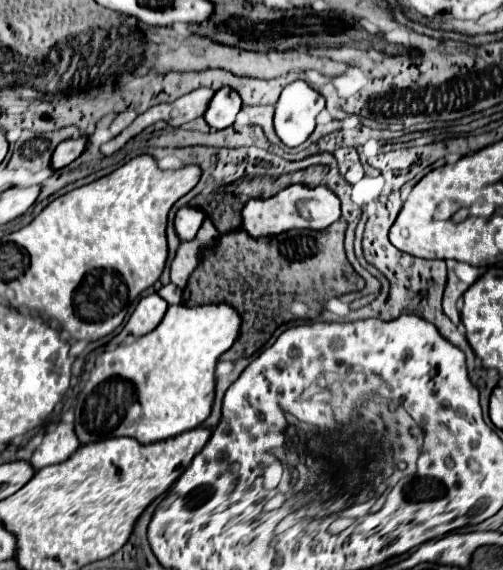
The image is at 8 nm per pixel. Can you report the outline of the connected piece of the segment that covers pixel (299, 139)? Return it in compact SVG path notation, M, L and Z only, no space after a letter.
M306 82L288 84L274 110L276 136L290 148L300 146L316 128L316 116L324 110L324 98Z

